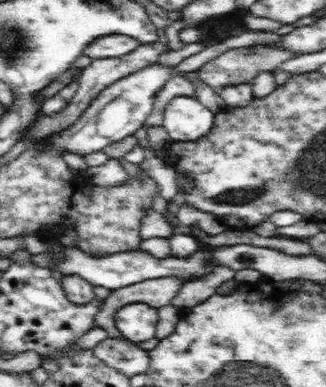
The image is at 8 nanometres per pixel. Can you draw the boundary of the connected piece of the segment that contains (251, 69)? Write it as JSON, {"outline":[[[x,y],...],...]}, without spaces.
{"outline":[[[245,48],[228,50],[205,64],[202,67],[203,82],[210,87],[252,86],[256,76],[273,72],[277,66],[294,57],[283,49],[260,49],[254,55],[245,51]]]}

